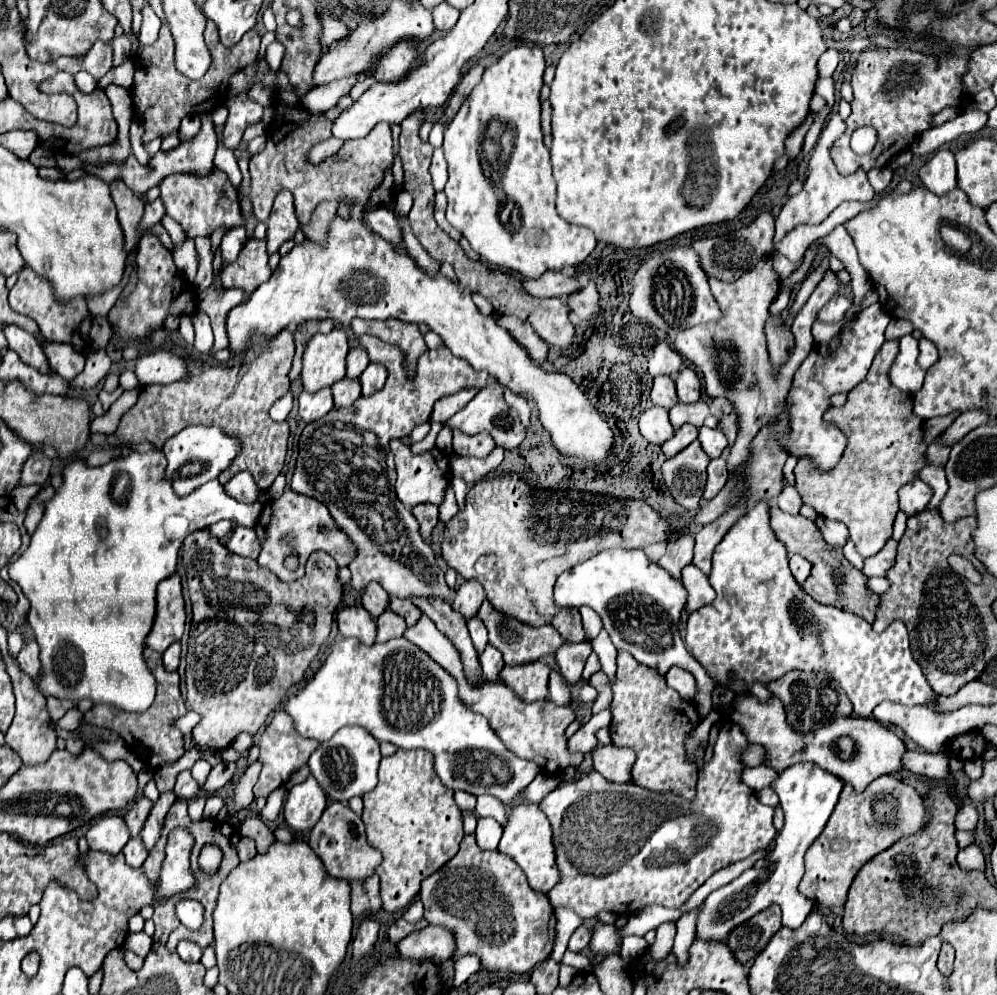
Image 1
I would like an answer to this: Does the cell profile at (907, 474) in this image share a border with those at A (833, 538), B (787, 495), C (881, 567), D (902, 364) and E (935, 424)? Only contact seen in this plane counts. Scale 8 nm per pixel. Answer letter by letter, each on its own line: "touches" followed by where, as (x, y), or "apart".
A: touches (838, 522)
B: touches (799, 493)
C: touches (880, 549)
D: touches (888, 371)
E: touches (924, 434)

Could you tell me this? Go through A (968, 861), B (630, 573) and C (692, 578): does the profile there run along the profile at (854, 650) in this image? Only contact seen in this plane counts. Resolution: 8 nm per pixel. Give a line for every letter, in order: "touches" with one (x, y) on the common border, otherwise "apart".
A: apart
B: touches (698, 661)
C: touches (714, 597)

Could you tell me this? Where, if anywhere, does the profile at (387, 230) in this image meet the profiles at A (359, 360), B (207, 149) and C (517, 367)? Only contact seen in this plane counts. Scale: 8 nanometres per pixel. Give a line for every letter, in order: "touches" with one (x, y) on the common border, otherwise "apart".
A: apart
B: apart
C: touches (379, 234)

